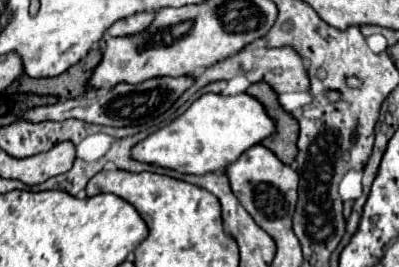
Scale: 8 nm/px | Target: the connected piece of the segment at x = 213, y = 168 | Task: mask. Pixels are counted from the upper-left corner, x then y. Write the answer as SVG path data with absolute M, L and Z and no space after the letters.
M203 94L171 124L137 142L131 150L131 158L137 162L171 168L181 174L223 172L227 164L235 162L247 148L267 138L273 130L273 120L263 110L263 104L253 96Z

